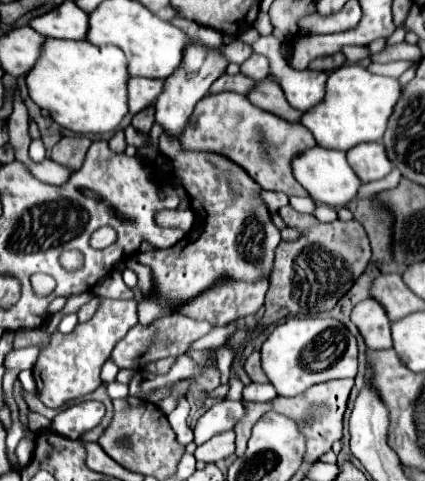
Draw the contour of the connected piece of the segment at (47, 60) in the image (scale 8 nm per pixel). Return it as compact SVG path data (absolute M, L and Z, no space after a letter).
M48 39L44 43L40 61L26 75L28 93L42 109L50 111L50 117L74 133L108 133L116 131L122 119L128 115L128 59L124 51L114 45L92 45L88 41L62 41Z

